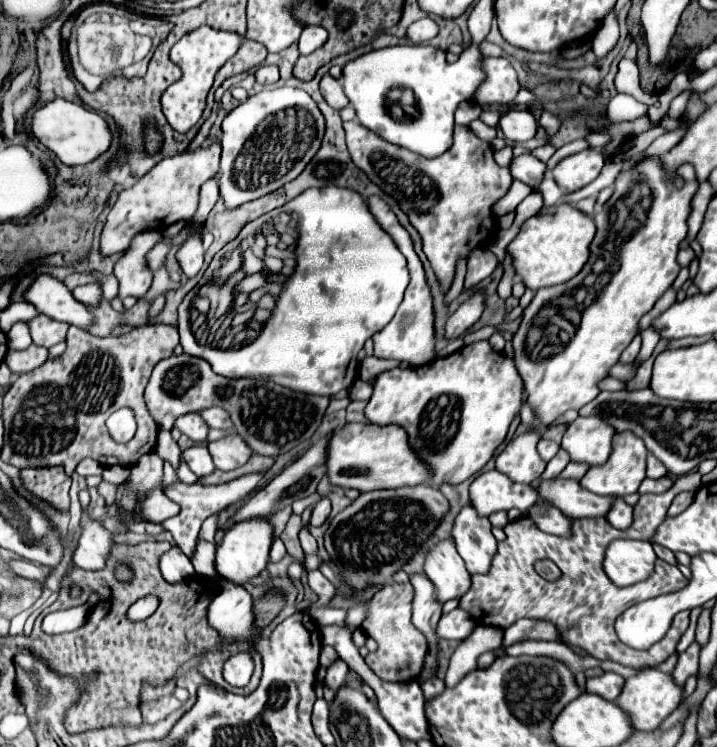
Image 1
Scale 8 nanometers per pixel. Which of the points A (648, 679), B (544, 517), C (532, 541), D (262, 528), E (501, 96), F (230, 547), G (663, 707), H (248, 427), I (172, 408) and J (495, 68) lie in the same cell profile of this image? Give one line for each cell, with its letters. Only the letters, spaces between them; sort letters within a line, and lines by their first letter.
A G
B
C
D F
E J
H I

